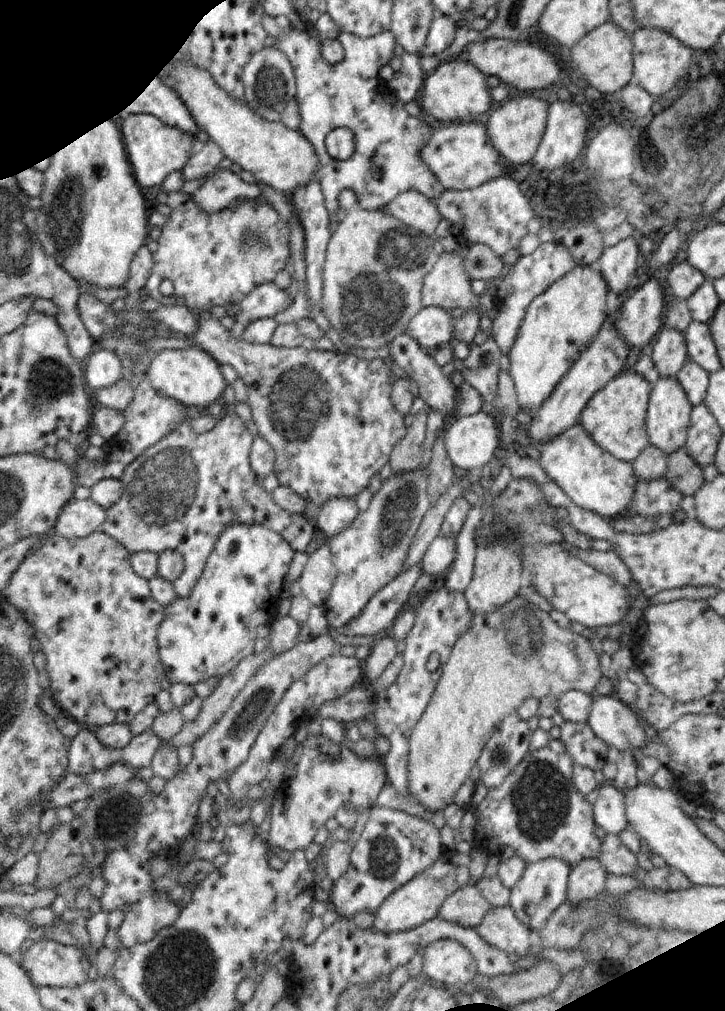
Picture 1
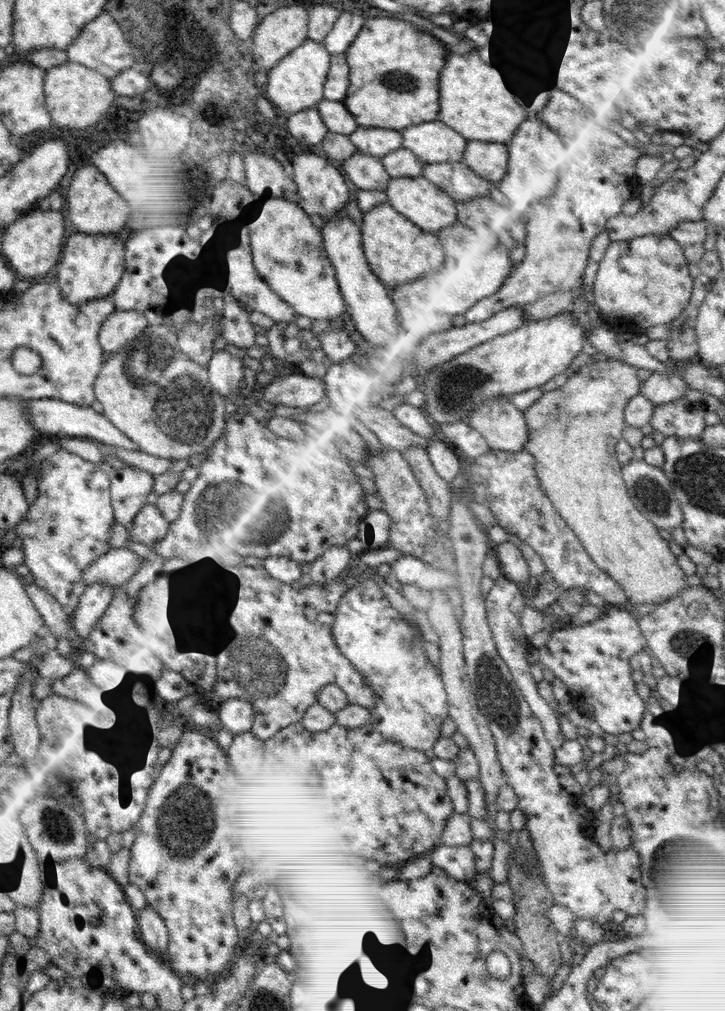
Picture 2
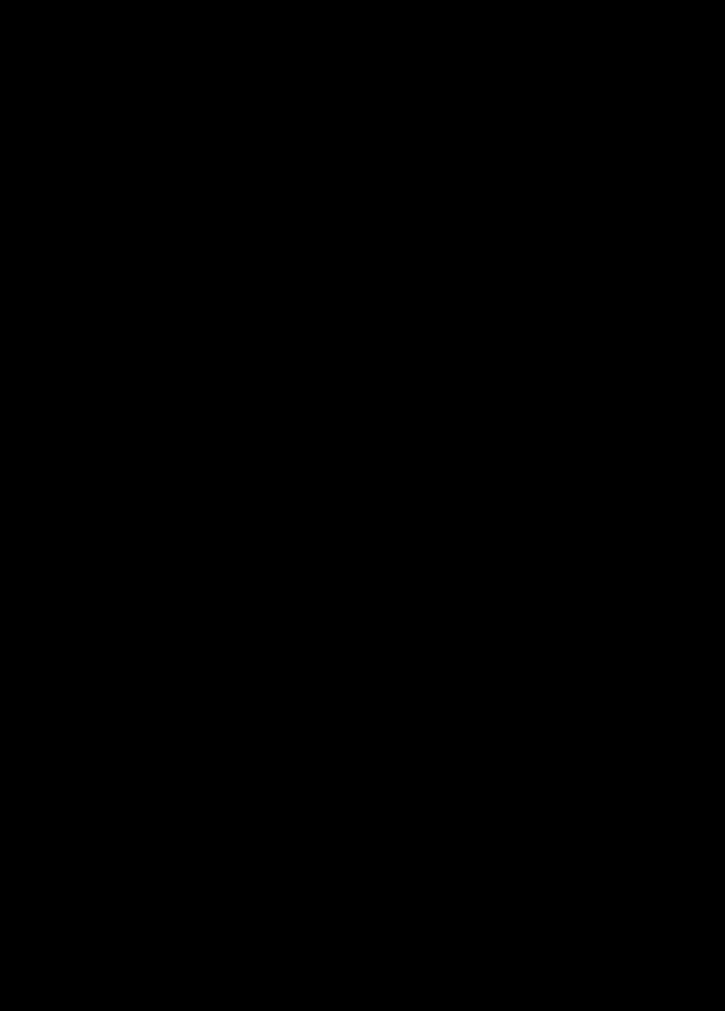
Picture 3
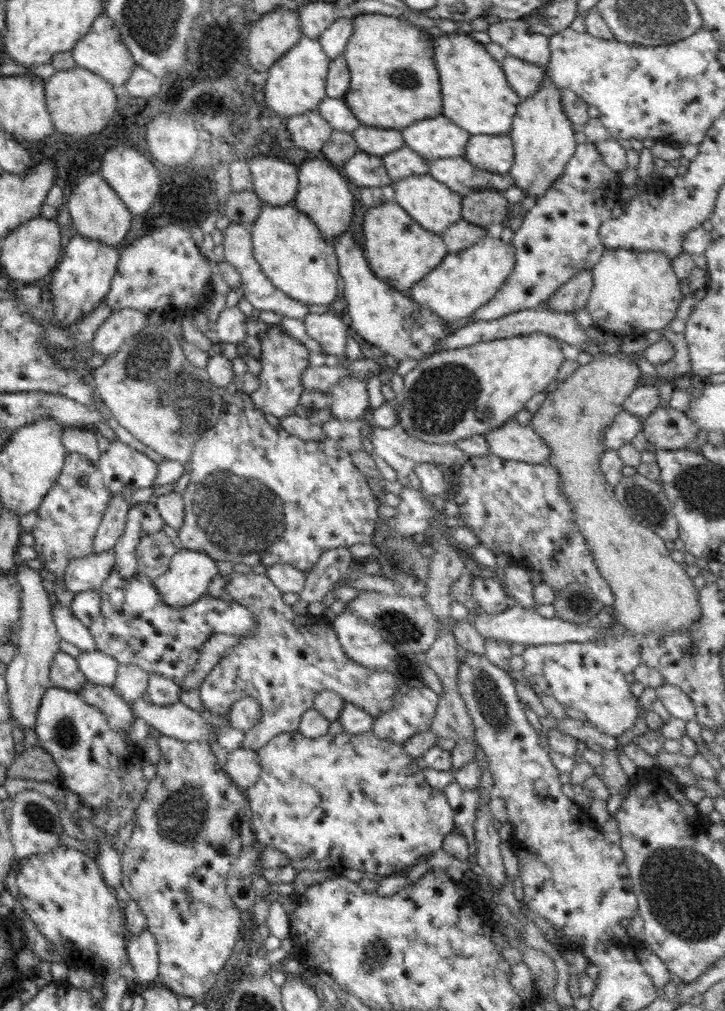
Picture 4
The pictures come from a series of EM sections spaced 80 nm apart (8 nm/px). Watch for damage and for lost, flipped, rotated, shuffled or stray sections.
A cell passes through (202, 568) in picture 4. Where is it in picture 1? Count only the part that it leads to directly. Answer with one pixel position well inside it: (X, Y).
(189, 376)

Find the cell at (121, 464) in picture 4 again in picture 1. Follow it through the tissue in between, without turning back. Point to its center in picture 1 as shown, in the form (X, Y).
(267, 301)

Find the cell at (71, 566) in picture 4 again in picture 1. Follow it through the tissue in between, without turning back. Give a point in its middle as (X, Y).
(329, 421)

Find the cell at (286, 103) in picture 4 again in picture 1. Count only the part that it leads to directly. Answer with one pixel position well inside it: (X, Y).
(718, 250)

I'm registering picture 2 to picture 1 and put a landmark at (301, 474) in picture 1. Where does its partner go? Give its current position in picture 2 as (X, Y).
(311, 539)

